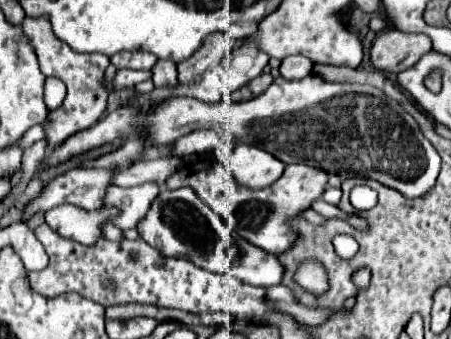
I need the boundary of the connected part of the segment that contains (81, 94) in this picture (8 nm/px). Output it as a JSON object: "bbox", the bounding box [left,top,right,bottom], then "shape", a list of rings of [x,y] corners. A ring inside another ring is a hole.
{"bbox":[21,16,109,152],"shape":[[[27,16],[23,20],[21,28],[23,28],[25,36],[29,36],[29,42],[33,44],[33,50],[37,52],[41,72],[45,76],[59,78],[67,86],[67,96],[65,96],[61,108],[57,108],[49,114],[49,122],[47,122],[47,130],[45,130],[45,138],[49,142],[47,152],[51,152],[57,144],[61,144],[71,134],[91,128],[105,112],[109,90],[103,86],[103,76],[109,66],[109,58],[103,54],[73,52],[73,48],[69,48],[69,44],[65,44],[63,40],[57,40],[57,36],[53,36],[53,30],[45,18],[29,18]]]}

